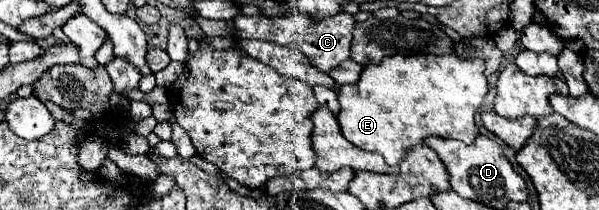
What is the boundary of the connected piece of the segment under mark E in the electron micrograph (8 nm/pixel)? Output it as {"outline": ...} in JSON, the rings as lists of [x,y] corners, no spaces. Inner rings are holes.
{"outline":[[[392,55],[378,65],[366,63],[354,85],[340,87],[338,123],[352,145],[376,151],[388,165],[398,165],[410,145],[432,135],[474,143],[478,137],[474,113],[486,93],[484,61],[466,61],[454,55]]]}

